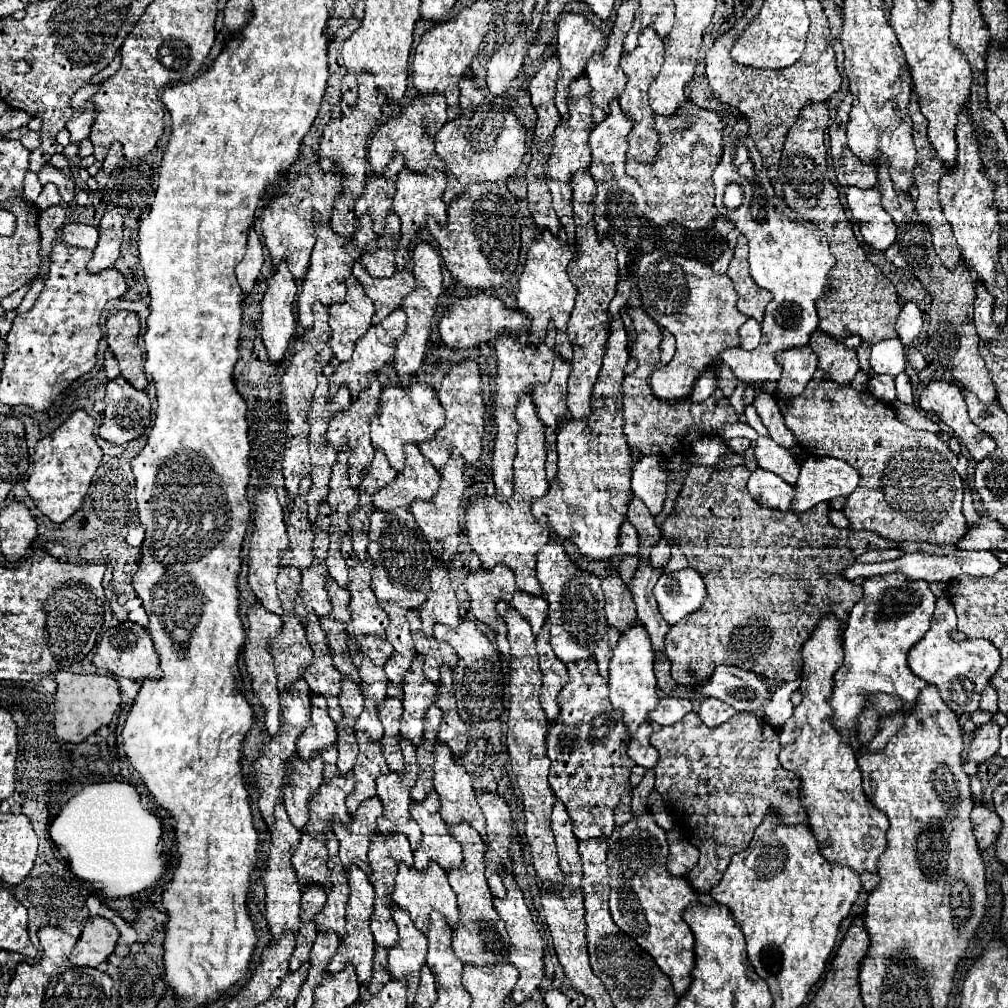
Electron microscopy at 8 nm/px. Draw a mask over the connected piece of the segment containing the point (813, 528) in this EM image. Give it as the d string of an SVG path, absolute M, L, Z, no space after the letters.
M691 464L675 510L661 526L665 540L681 550L689 566L701 572L707 586L707 600L703 606L687 620L673 624L665 636L665 656L671 662L671 678L677 684L703 684L711 678L719 664L741 666L743 670L751 670L779 682L797 678L803 664L803 644L813 636L819 620L835 614L843 632L851 606L855 606L863 594L861 586L855 586L841 576L843 570L853 564L857 554L897 548L895 542L889 542L873 532L835 528L827 520L829 506L825 502L803 514L777 514L777 510L757 506L747 492L749 476L751 472L745 468L745 464L729 466L725 470Z

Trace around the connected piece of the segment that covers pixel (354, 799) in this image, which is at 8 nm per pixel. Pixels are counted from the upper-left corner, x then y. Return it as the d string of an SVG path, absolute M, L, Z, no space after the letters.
M355 732L357 742L359 742L359 756L353 768L353 774L357 778L357 790L353 794L349 794L349 814L357 814L359 806L363 804L363 800L369 800L377 794L375 790L375 780L381 774L389 774L389 766L387 760L381 752L381 744L373 744L369 742L369 738L365 738L365 732Z

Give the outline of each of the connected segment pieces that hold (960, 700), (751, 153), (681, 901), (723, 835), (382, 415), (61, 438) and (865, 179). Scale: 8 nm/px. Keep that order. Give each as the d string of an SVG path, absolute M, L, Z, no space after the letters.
M939 598L937 600L937 608L931 620L931 630L909 650L909 666L913 670L913 674L917 674L919 678L923 678L927 684L935 684L941 692L943 702L955 712L955 714L971 714L979 708L979 698L981 692L985 690L985 686L989 684L991 676L997 672L999 664L1001 664L1001 654L999 650L985 639L966 639L964 641L953 640L953 632L957 630L957 616L953 610L953 604L949 602L949 598Z
M741 118L731 128L729 146L725 146L725 154L721 154L721 166L717 166L717 174L713 174L713 184L717 188L719 202L729 184L741 186L743 202L731 214L731 222L735 222L737 230L749 240L749 264L753 280L757 286L773 294L773 300L767 304L765 318L761 322L761 344L751 352L737 347L723 350L721 354L721 360L733 370L739 382L753 384L761 380L775 382L781 377L782 369L775 360L777 352L809 344L809 336L819 328L817 300L829 294L835 260L831 262L825 234L821 234L821 230L809 220L789 210L787 204L775 196L775 190L767 178L767 170L761 164L759 150L747 134L747 126L749 124L745 118Z
M651 814L627 822L621 828L621 838L615 850L607 856L611 874L609 900L613 922L653 956L657 966L671 978L675 994L683 996L691 986L691 974L695 970L695 938L691 928L683 922L683 912L697 904L699 898L685 878L669 874L667 856L669 844L665 830L653 822Z
M691 712L677 724L665 726L651 734L651 746L659 752L659 764L655 766L655 788L665 798L665 804L675 816L679 830L687 834L689 842L693 842L693 846L697 846L701 852L697 866L687 874L691 886L701 894L709 894L709 890L719 884L731 862L731 856L749 846L755 828L773 808L781 810L777 812L777 820L781 824L809 826L807 812L799 802L799 778L779 764L779 732L769 722L765 722L765 718L739 712L723 726L707 728L701 718Z
M413 382L409 388L389 386L383 390L379 410L371 418L371 442L373 448L381 448L389 464L401 472L405 468L405 446L433 440L441 424L445 424L445 410L431 386L419 382Z
M77 410L57 430L37 442L35 468L25 488L35 506L53 522L61 524L81 508L91 478L101 464L103 452L93 438L93 428L95 420L85 410Z
M845 98L839 108L837 116L829 128L829 140L831 140L831 158L837 174L837 182L843 186L859 186L859 188L873 188L877 184L877 168L861 164L861 160L849 150L845 128L849 122L849 110L851 110L851 98Z

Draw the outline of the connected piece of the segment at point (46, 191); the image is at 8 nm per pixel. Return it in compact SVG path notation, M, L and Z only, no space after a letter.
M45 184L45 186L43 186L43 192L41 192L39 198L35 200L35 206L37 206L39 210L47 210L47 208L59 204L59 202L61 202L61 196L59 196L57 186L55 186L55 184Z

